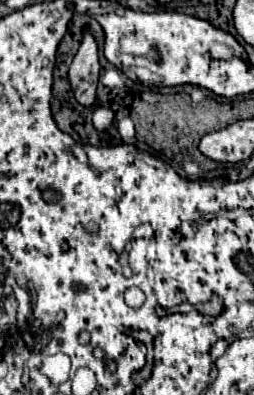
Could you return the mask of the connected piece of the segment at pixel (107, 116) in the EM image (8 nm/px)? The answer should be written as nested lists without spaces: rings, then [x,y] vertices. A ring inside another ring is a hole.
[[[103,107],[95,109],[95,113],[93,113],[93,125],[97,131],[107,131],[113,125],[113,119],[115,119],[115,113],[107,111]]]

